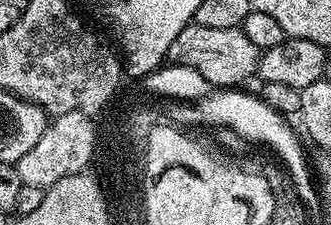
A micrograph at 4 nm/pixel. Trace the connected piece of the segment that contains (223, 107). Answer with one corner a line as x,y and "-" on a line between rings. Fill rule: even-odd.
226,88
210,92
210,100
204,104
204,114
210,118
210,126
232,130
240,135
244,141
270,146
282,160
281,165
287,172
291,185
306,188
311,185
312,172
303,143
300,142
284,118
274,109
269,108
253,93
246,94
236,88

